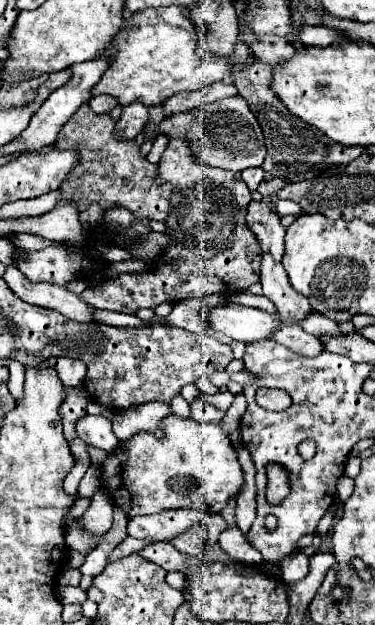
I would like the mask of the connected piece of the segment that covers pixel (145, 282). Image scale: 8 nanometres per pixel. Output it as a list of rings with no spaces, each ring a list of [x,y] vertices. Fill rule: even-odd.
[[[175,137],[169,141],[155,181],[175,185],[169,199],[167,237],[169,245],[155,259],[153,271],[121,273],[97,287],[87,287],[81,297],[89,307],[135,315],[139,309],[155,309],[161,303],[179,303],[209,295],[243,293],[261,281],[261,247],[245,223],[251,191],[241,175],[209,167],[191,155],[191,143]]]

